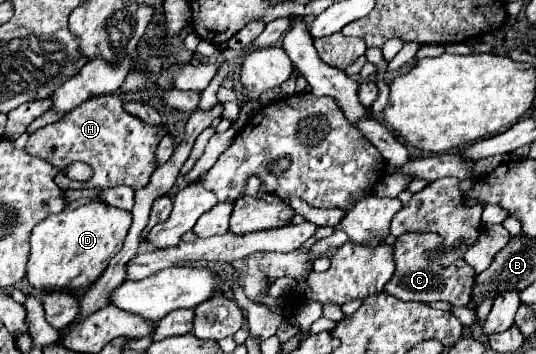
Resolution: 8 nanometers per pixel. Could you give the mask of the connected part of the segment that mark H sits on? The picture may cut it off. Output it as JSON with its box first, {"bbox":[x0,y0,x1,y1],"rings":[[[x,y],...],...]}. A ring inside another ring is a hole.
{"bbox":[28,93,164,191],"rings":[[[112,93],[84,101],[58,123],[34,131],[28,139],[28,153],[58,169],[64,169],[74,161],[84,161],[94,169],[94,177],[88,183],[72,181],[66,175],[56,175],[56,183],[62,191],[84,187],[108,189],[118,185],[128,185],[136,191],[146,187],[150,181],[150,175],[156,169],[156,147],[164,135],[164,125],[148,125],[126,113],[120,95]]]}

